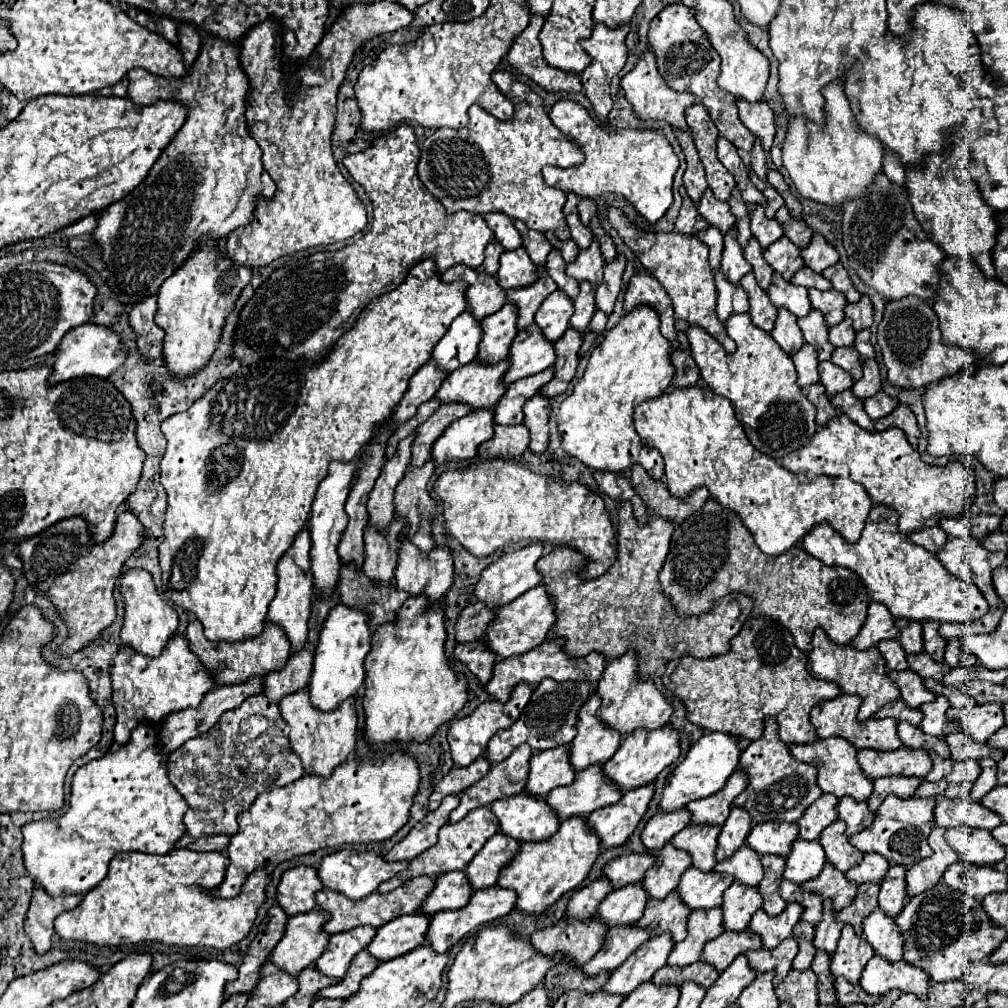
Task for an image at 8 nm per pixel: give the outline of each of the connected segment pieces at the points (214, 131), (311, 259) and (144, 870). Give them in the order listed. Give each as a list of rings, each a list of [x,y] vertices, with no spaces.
[[[204,34],[202,50],[194,60],[190,72],[180,78],[170,80],[164,76],[148,74],[144,68],[134,68],[128,72],[128,96],[134,104],[154,104],[156,100],[178,100],[188,106],[188,118],[178,130],[168,148],[160,154],[146,180],[134,188],[124,200],[108,206],[102,212],[98,226],[92,236],[96,242],[102,242],[102,258],[112,270],[108,286],[118,292],[120,302],[130,310],[142,298],[156,294],[160,284],[192,254],[202,234],[210,234],[216,240],[226,238],[232,230],[246,226],[252,220],[256,196],[272,198],[276,184],[262,166],[262,150],[248,132],[246,124],[246,94],[250,88],[248,76],[240,66],[240,44],[224,40],[220,36]]]
[[[400,124],[388,136],[376,138],[370,148],[344,158],[344,166],[372,200],[376,218],[372,228],[356,244],[336,252],[316,252],[274,270],[240,312],[232,340],[232,360],[252,366],[262,358],[276,356],[318,364],[340,336],[356,324],[360,312],[376,296],[398,288],[414,264],[432,258],[436,272],[444,274],[456,264],[478,268],[484,262],[484,248],[492,230],[478,214],[458,212],[448,216],[444,206],[422,188],[416,172],[418,158],[416,136],[408,124]]]
[[[174,848],[172,852],[164,856],[152,856],[152,854],[142,854],[142,852],[120,852],[112,858],[108,876],[96,888],[92,888],[74,910],[64,912],[54,920],[56,936],[62,942],[74,940],[74,942],[84,942],[84,944],[94,944],[100,948],[102,946],[126,946],[126,944],[138,944],[138,942],[160,942],[168,946],[188,946],[188,948],[190,946],[212,946],[218,950],[226,950],[232,944],[240,942],[250,932],[256,912],[266,898],[264,888],[270,882],[270,876],[266,874],[266,870],[260,868],[248,876],[240,894],[230,900],[214,898],[202,892],[202,888],[212,890],[220,886],[220,882],[224,880],[226,866],[228,866],[228,858],[220,852],[202,854],[202,852],[194,852],[188,848]]]

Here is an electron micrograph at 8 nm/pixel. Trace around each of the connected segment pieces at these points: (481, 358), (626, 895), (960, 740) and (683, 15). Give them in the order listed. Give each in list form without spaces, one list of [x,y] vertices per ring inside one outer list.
[[[506,304],[498,312],[482,318],[482,340],[478,344],[478,362],[502,362],[508,356],[512,336],[516,336],[516,306]]]
[[[628,884],[620,890],[612,890],[598,906],[594,914],[596,920],[606,924],[608,928],[614,926],[632,926],[640,920],[644,906],[646,906],[646,892],[642,884]]]
[[[952,732],[946,736],[946,744],[950,746],[952,758],[956,760],[968,760],[968,758],[982,758],[984,746],[976,744],[966,732]]]
[[[670,4],[666,6],[650,24],[648,42],[652,52],[658,60],[660,76],[666,80],[666,84],[676,92],[690,92],[696,96],[700,104],[706,106],[712,122],[716,124],[720,138],[730,140],[742,158],[746,166],[750,166],[750,152],[754,144],[754,136],[750,130],[740,122],[738,110],[736,110],[736,98],[724,90],[718,88],[718,76],[720,76],[720,56],[712,48],[712,44],[706,38],[706,32],[698,26],[694,12],[686,8],[684,4]]]

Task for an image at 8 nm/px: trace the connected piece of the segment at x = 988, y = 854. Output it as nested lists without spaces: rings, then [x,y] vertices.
[[[950,828],[946,830],[948,844],[956,850],[958,856],[966,858],[970,864],[976,866],[994,866],[1004,860],[1004,846],[998,844],[988,830],[978,828]]]

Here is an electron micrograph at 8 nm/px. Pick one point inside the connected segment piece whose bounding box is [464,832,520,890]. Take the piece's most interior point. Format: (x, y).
(482, 872)

